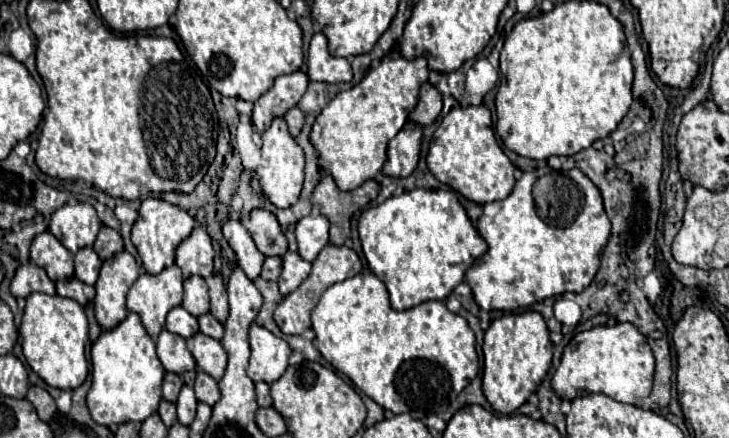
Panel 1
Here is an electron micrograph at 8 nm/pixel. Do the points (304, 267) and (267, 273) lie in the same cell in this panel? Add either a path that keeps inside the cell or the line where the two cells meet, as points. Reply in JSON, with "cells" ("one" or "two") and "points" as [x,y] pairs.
{"cells":"two","points":[[277,281],[280,277],[280,274],[282,273],[282,257]]}

